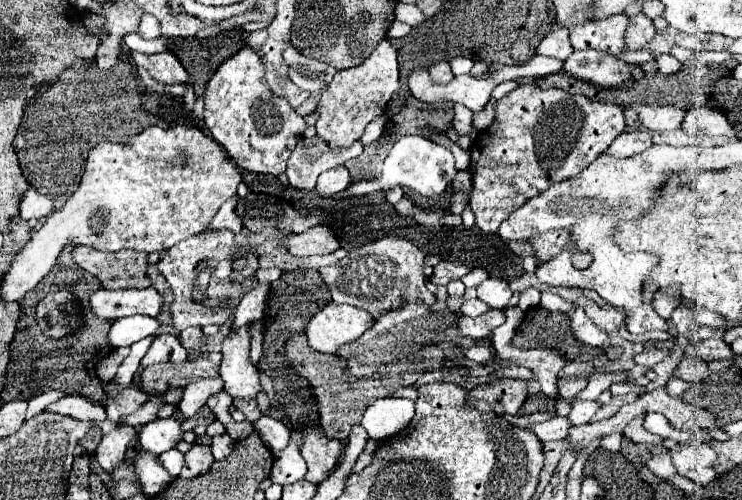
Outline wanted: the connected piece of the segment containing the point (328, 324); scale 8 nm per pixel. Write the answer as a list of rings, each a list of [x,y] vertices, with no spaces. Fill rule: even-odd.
[[[330,302],[308,322],[306,338],[314,350],[336,354],[342,344],[358,340],[372,324],[374,318],[370,312]]]

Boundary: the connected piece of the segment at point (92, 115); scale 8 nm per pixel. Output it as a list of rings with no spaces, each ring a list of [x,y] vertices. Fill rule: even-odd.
[[[74,60],[74,64],[58,76],[58,80],[46,84],[44,88],[38,88],[30,94],[26,110],[24,110],[24,120],[18,128],[14,148],[20,158],[20,168],[30,186],[34,186],[42,194],[50,194],[54,198],[54,210],[60,210],[66,198],[78,188],[78,182],[84,172],[84,164],[88,158],[90,148],[94,148],[102,140],[114,140],[120,138],[120,142],[126,136],[136,136],[148,126],[176,126],[176,124],[188,124],[188,126],[198,126],[200,122],[194,118],[194,114],[184,110],[182,102],[176,102],[170,94],[154,94],[148,96],[142,82],[134,78],[130,62],[120,60],[110,72],[102,72],[94,62],[86,60]]]

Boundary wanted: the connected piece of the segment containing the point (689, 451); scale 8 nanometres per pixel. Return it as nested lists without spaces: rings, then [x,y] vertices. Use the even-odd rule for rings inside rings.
[[[704,442],[682,446],[682,450],[676,450],[672,454],[672,462],[678,468],[678,474],[682,476],[686,476],[690,470],[696,470],[696,468],[714,466],[716,460],[718,460],[718,454]]]

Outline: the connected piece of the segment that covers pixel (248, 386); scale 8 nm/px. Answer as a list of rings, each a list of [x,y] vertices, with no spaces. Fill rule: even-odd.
[[[242,326],[234,334],[228,334],[222,344],[224,358],[220,366],[220,376],[224,380],[224,392],[228,392],[232,398],[254,400],[262,390],[258,368],[250,362],[248,350],[248,326]]]

